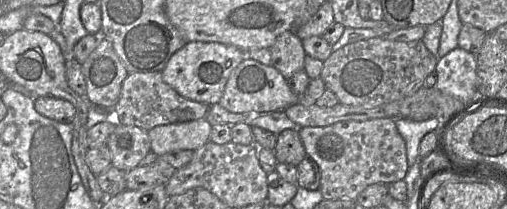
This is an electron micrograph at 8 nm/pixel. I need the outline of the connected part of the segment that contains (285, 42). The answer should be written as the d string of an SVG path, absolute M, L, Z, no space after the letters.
M295 30L283 32L278 36L270 48L272 66L276 68L286 80L296 72L304 70L304 51L302 40Z

